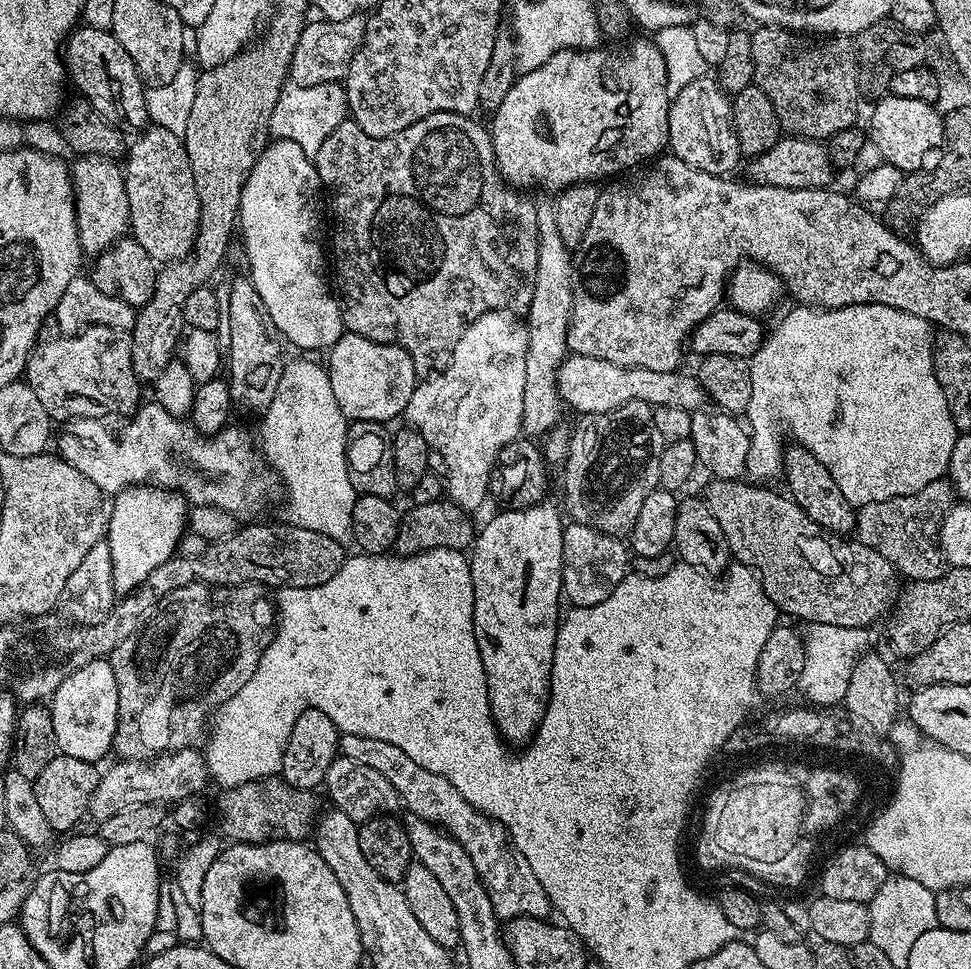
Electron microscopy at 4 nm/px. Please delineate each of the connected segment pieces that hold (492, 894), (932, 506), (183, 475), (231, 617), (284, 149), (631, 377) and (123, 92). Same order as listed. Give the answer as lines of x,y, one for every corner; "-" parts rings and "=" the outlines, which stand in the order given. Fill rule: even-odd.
365,736
339,737
339,755
350,758
362,766
370,766
370,770
378,770
382,778
386,778
396,787
400,799
412,811
417,820
425,820
443,828
445,832
458,841
470,854
470,862
474,862
474,870
478,874
480,884
486,890
490,902
501,922
507,922
519,916
547,917
550,912
546,890
534,878
534,870
530,870
530,862
522,858
522,854
512,845
508,832
502,825
488,819
479,812
446,778
438,774
430,774
430,770
422,770
418,762
414,762
398,746
390,746
390,742
382,742
=
941,478
914,494
861,504
856,514
855,539
870,546
870,550
878,550
878,554
882,554
886,562
893,564
903,579
905,576
905,581
933,580
943,576
946,571
946,561
938,537
940,524
953,503
951,483
=
155,402
141,403
137,407
134,415
131,417
132,420
124,428
124,433
121,436
115,436
110,429
104,425
103,419
94,416
77,416
69,419
67,423
63,425
64,428
59,429
58,440
60,436
60,448
58,448
58,455
66,462
70,462
70,466
74,466
74,470
80,471
81,474
86,474
86,478
90,478
90,482
94,482
94,486
98,486
100,491
105,494
115,494
123,491
124,488
131,488
133,486
159,486
162,488
169,489
174,492
180,493
181,496
185,497
192,506
211,506
214,508
221,508
222,511
230,513
232,516
237,518
243,518
243,516
252,516
248,518
256,518
260,511
275,498
276,495
281,495
282,485
279,476
264,463
263,455
258,451
257,445
243,432
240,428
232,428
233,426
225,426
220,432
217,432
215,436
203,436
197,428
195,428
187,419
179,416
172,416
162,406
=
191,584
174,590
163,604
148,618
148,623
133,635
120,643
110,654
110,663
114,670
114,678
118,681
118,726
114,734
112,747
120,760
150,760
153,756
161,756
163,752
177,752
183,748
196,748
205,739
206,729
210,724
210,717
250,678
254,678
254,670
258,670
258,662
272,641
272,634
276,626
276,614
271,599
264,597
265,589
258,584
237,584
235,586
213,586
210,584
=
273,139
257,156
252,173
246,178
240,195
239,235
244,235
242,245
248,261
250,279
263,305
270,312
277,330
287,343
296,348
305,348
312,354
315,348
327,350
332,341
343,336
346,329
340,313
340,301
328,289
324,277
324,252
326,256
326,236
320,233
320,208
316,203
322,197
320,175
315,163
298,146
298,142
=
569,354
560,363
556,372
556,388
560,392
561,401
568,404
576,414
602,414
614,410
618,406
626,406
637,400
653,406
682,406
693,413
703,409
706,404
704,387
695,375
675,372
659,372
645,368
627,368
614,366
610,362
602,362
602,358
590,358
=
80,26
69,35
63,49
62,59
66,69
67,79
77,88
79,95
98,110
121,130
132,134
139,133
149,127
150,121
147,112
146,85
140,79
138,70
122,47
122,42
114,38
109,30
94,30
87,26

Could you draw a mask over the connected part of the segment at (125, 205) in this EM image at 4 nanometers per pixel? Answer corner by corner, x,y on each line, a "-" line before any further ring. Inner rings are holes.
80,156
76,161
71,161
70,175
72,195
76,197
76,225
80,230
80,250
85,257
95,258
129,235
130,202
126,198
124,173
116,160
108,160
104,156

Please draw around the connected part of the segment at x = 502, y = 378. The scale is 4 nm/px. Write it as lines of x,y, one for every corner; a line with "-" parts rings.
510,312
482,314
458,338
446,367
439,374
421,379
410,394
410,402
402,413
403,419
427,442
429,449
446,458
446,496
453,504
469,506
480,504
488,496
488,483
493,483
494,469
500,459
500,451
507,444
517,443
522,432
522,398
526,390
526,350
528,330

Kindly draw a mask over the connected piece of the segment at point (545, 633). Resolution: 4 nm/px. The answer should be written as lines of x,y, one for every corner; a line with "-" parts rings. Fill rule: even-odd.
551,502
535,504
533,508
523,508
520,512
511,510
501,511
501,516
496,516
485,528
479,529
478,535
470,549
470,563
472,566
472,585
474,586
474,634
478,642
478,654
484,667
484,681
488,687
488,710
492,714
492,721
496,723
496,730
509,745
520,746
531,741
540,726
542,710
548,707
548,694
550,691
550,671
554,662
554,646
556,645
556,629
559,628
562,619
562,534
564,533
565,521
562,512

